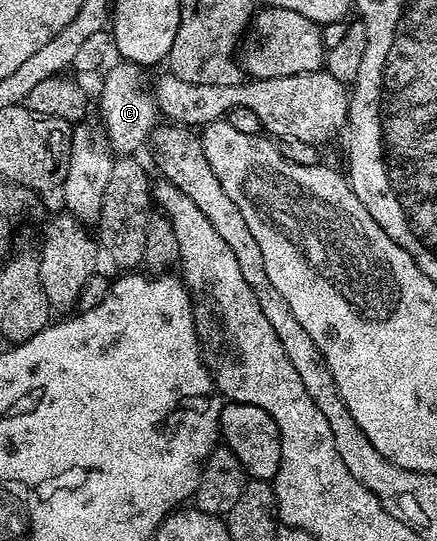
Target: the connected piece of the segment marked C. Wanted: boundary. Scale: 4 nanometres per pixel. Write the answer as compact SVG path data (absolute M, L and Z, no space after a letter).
M115 62L106 69L102 80L102 93L96 96L96 108L102 111L100 123L105 131L106 139L110 141L110 147L119 157L134 156L141 144L149 141L152 131L159 123L160 113L157 104L154 103L153 95L148 91L148 84L142 81L143 69L137 64Z

